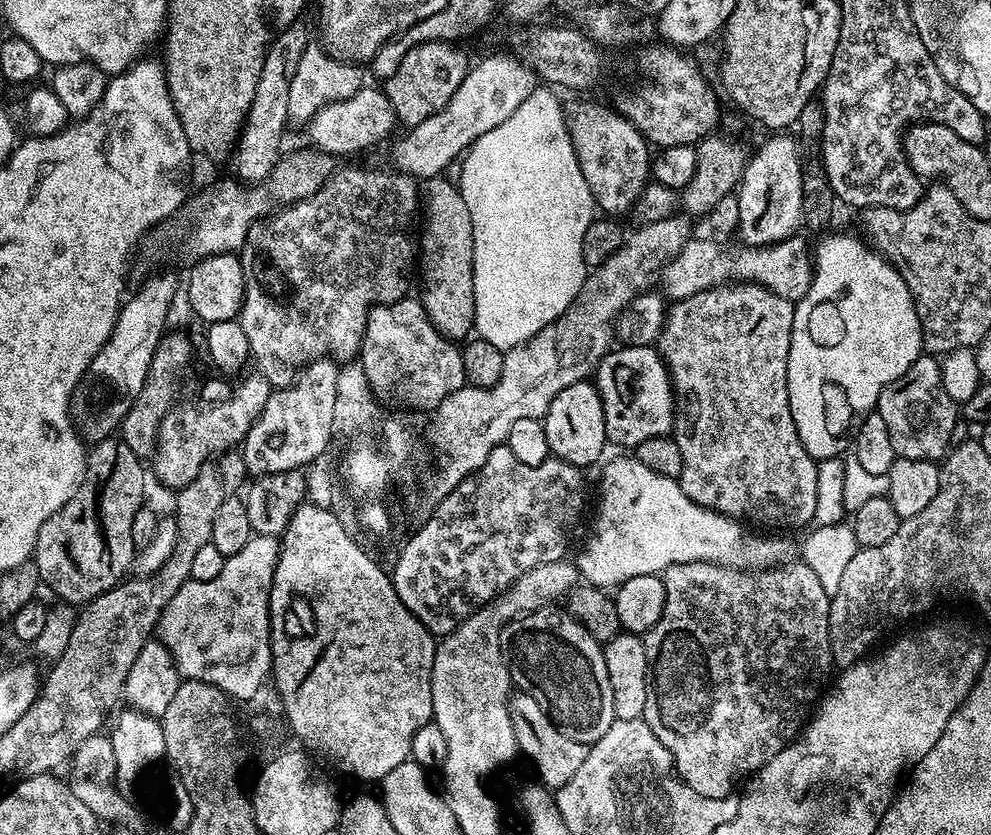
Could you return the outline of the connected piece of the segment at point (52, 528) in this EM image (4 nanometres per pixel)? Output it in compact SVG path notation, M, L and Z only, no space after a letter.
M85 479L82 488L70 502L66 502L66 506L62 506L62 510L46 518L36 539L34 553L34 571L39 583L75 606L87 604L93 596L100 596L118 580L117 572L108 561L108 551L104 549L104 536L100 533L98 500L93 495L98 488L97 481Z

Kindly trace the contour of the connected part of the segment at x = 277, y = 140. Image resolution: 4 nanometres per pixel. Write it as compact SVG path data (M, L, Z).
M297 22L281 31L280 37L273 39L264 54L262 74L258 78L258 86L254 90L254 102L250 102L248 114L244 118L244 126L234 145L236 156L236 172L245 185L254 186L255 183L267 181L272 175L272 169L280 163L280 143L284 140L284 127L290 124L288 119L288 99L290 98L290 82L296 63L300 61L300 54L310 46L308 32L303 23Z

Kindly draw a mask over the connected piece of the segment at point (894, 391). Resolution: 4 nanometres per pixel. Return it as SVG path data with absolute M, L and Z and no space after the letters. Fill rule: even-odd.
M921 354L910 370L882 390L875 411L886 422L897 457L943 461L953 443L952 431L958 420L958 404L943 389L941 361L932 354ZM949 443L949 444L948 444Z

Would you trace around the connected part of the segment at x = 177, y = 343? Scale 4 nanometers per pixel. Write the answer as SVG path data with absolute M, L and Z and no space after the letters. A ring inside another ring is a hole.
M170 330L163 334L151 358L143 386L131 399L132 404L126 416L121 417L118 428L119 435L122 434L121 443L134 451L140 459L151 457L154 454L159 424L174 404L176 384L191 358L192 342L184 333Z

